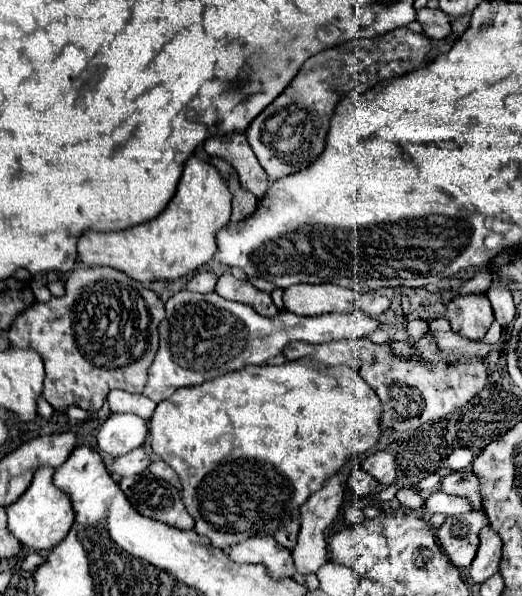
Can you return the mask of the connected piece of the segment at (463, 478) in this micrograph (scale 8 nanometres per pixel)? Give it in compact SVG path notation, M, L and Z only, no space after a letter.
M455 471L441 481L441 491L443 493L463 497L473 505L473 509L483 511L483 501L481 501L481 491L479 489L481 489L481 481L471 471Z

